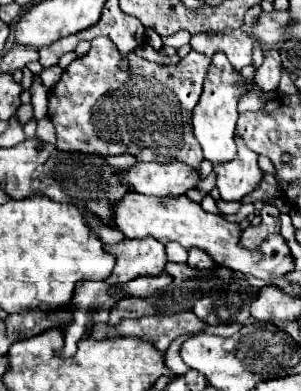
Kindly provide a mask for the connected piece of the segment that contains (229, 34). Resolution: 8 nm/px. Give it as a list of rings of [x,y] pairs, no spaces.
[[[224,28],[214,34],[212,32],[196,34],[192,36],[190,44],[196,52],[202,52],[206,56],[212,56],[214,52],[224,52],[236,70],[242,70],[252,62],[254,38],[244,28],[238,28],[238,30]]]

